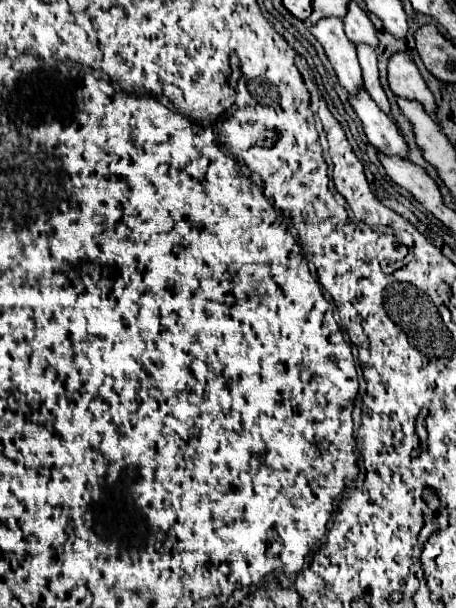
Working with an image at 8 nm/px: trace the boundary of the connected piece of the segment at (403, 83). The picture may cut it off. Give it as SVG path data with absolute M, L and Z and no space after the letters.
M397 52L389 58L387 80L393 94L421 102L425 106L425 112L435 118L435 108L437 108L435 98L409 54Z

